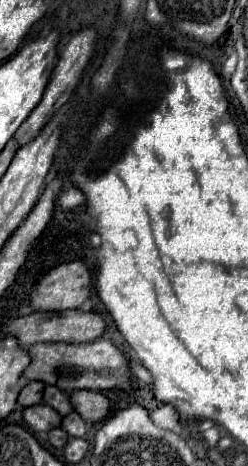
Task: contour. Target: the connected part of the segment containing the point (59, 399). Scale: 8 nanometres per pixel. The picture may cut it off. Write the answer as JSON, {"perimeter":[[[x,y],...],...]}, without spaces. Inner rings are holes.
{"perimeter":[[[45,387],[43,389],[43,401],[41,403],[47,403],[59,415],[65,415],[65,413],[71,413],[73,411],[73,407],[69,403],[69,397],[65,393],[61,393],[61,389],[57,389],[57,387]]]}

